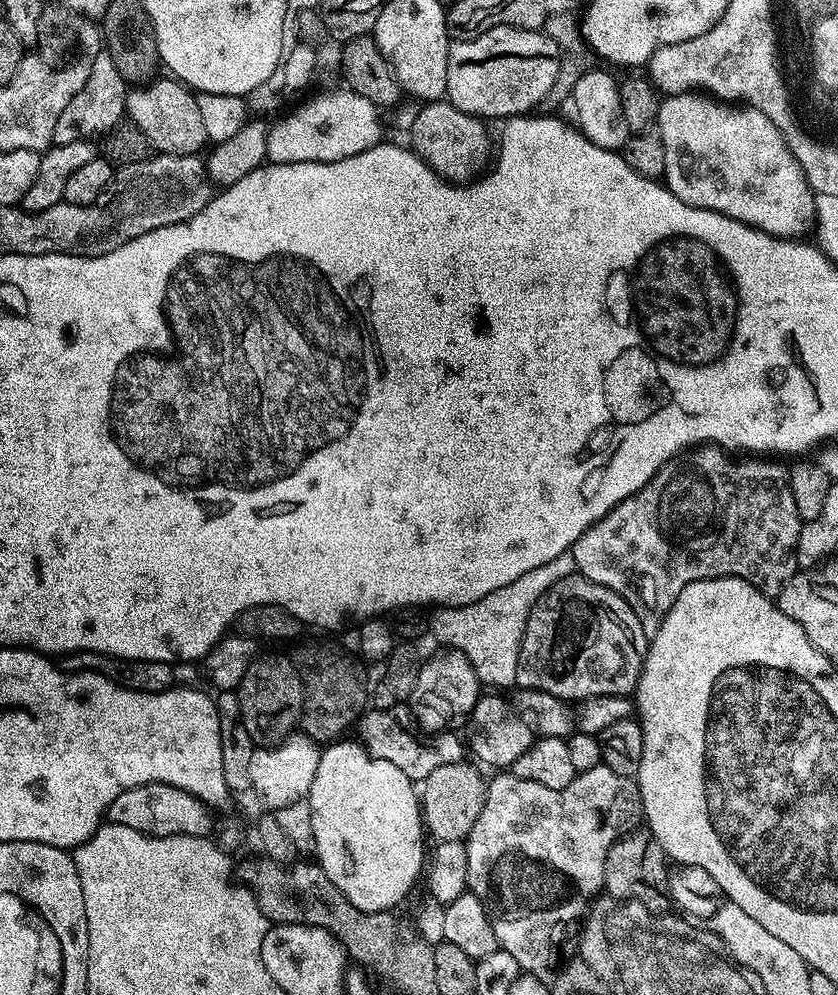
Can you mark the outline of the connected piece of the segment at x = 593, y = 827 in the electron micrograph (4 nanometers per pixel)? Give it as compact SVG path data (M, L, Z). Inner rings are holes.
M601 763L594 769L577 772L570 786L562 786L562 790L526 782L508 770L496 775L500 776L487 781L482 806L463 841L468 867L467 891L482 902L497 945L518 962L521 973L548 978L561 963L560 947L576 928L584 896L599 893L604 887L604 867L610 846L629 831L631 820L641 815L640 785L633 777L614 774L614 770ZM560 872L581 893L560 892Z

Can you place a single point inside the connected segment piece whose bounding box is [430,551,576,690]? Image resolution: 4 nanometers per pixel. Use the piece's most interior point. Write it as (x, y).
(489, 632)

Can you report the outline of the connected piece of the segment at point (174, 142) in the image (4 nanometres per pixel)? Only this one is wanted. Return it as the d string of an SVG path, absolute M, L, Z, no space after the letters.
M153 78L146 84L133 87L127 93L125 98L127 119L135 124L138 130L142 130L142 134L146 134L149 145L157 153L166 156L191 156L199 153L201 151L199 148L203 144L207 145L209 138L206 134L206 125L202 122L202 110L198 110L196 96L175 78L160 79Z

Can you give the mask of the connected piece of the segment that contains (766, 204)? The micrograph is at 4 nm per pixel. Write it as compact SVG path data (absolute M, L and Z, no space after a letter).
M699 91L679 92L676 96L665 95L659 101L656 109L655 131L659 132L662 138L662 146L666 150L666 166L664 167L663 179L666 186L674 193L683 204L689 204L695 208L705 208L711 212L721 212L724 216L734 218L743 224L749 224L757 228L759 232L765 232L771 236L783 236L785 238L796 238L801 235L804 227L809 227L814 216L814 193L808 186L808 180L804 177L804 171L796 163L795 157L786 147L785 137L780 129L775 128L759 109L751 106L737 106L732 102L725 102L719 98L713 98L708 94L701 94Z

